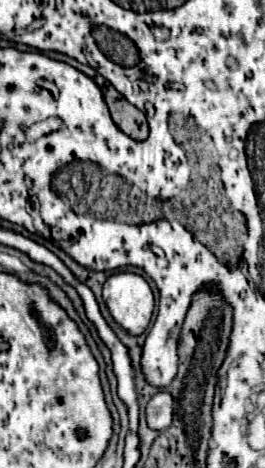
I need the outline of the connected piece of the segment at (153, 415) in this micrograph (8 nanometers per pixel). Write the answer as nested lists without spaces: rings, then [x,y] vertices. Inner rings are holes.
[[[164,391],[158,392],[146,406],[148,426],[154,430],[164,430],[172,424],[174,416],[174,398]]]

